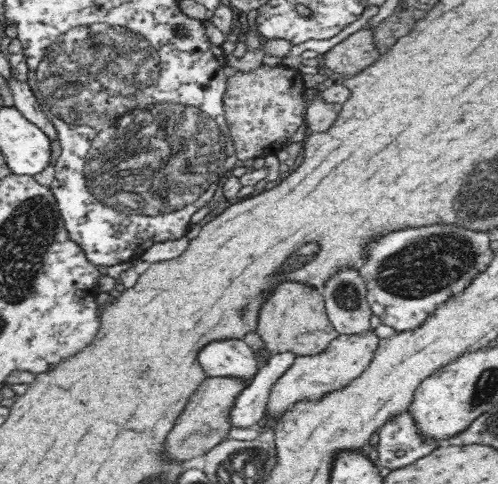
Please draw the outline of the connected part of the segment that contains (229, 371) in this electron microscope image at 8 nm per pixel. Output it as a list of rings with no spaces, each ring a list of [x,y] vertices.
[[[238,339],[210,343],[198,359],[207,377],[238,378],[244,387],[254,381],[261,365],[251,347]]]

